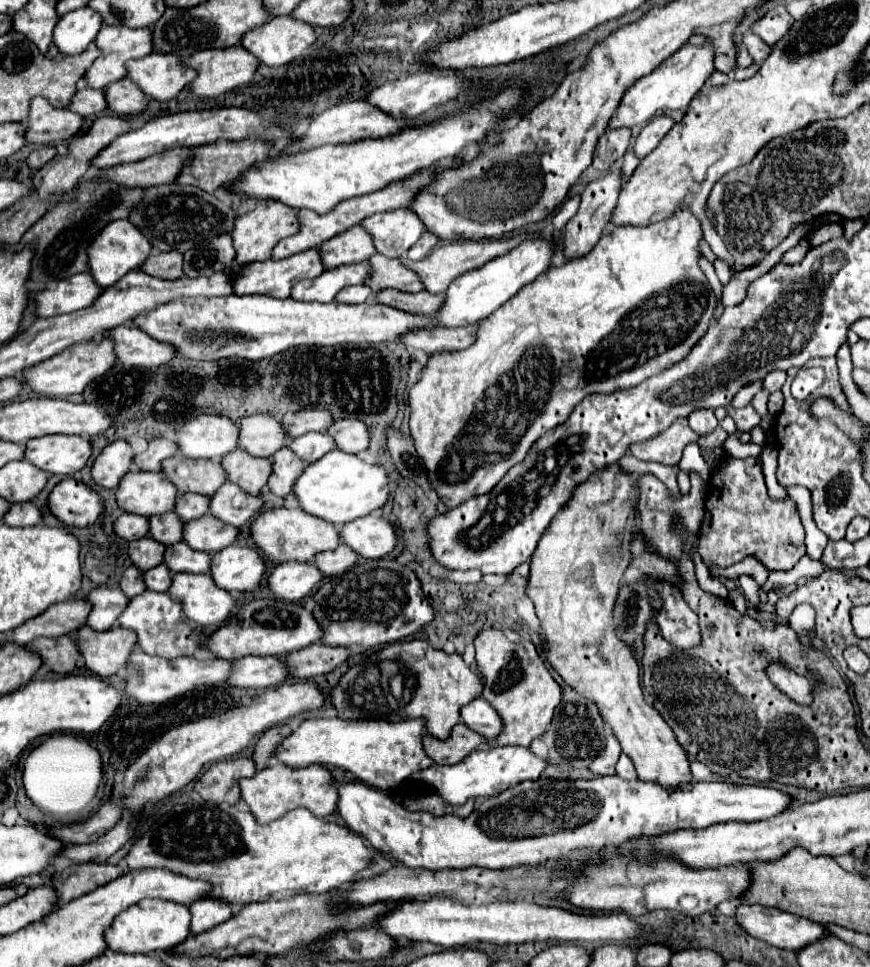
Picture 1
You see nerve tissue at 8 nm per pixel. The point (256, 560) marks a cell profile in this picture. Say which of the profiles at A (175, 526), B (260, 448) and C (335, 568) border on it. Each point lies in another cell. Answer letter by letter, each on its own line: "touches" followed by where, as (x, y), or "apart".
A: apart
B: apart
C: apart

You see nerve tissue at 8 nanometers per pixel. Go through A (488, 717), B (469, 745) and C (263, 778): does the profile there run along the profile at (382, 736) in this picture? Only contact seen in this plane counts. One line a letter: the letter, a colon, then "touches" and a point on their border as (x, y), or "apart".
A: apart
B: touches (425, 751)
C: touches (299, 768)

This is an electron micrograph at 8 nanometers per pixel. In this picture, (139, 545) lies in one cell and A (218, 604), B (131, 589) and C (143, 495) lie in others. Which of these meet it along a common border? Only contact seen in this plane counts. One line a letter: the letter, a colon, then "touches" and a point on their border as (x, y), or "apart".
A: apart
B: touches (138, 567)
C: apart

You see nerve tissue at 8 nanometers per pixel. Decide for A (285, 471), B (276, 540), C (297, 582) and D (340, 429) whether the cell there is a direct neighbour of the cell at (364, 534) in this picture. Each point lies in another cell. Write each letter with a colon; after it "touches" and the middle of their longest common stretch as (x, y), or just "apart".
A: apart
B: touches (339, 535)
C: apart
D: apart

